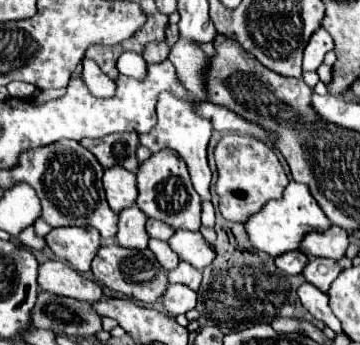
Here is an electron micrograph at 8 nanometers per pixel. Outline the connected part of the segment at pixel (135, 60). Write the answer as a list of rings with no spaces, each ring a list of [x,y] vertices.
[[[135,51],[121,53],[121,57],[117,61],[119,73],[129,75],[129,77],[137,77],[137,79],[143,79],[145,77],[145,67],[147,67],[145,59],[139,53],[135,53]]]

